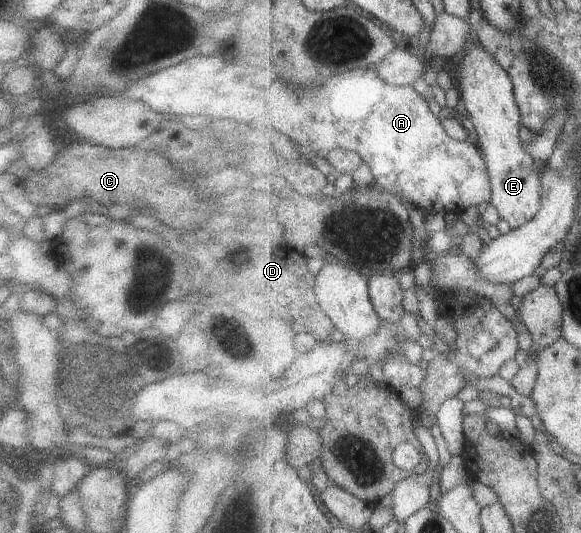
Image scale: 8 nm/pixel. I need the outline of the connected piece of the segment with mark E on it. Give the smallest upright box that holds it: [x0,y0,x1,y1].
[455,43,541,229]

